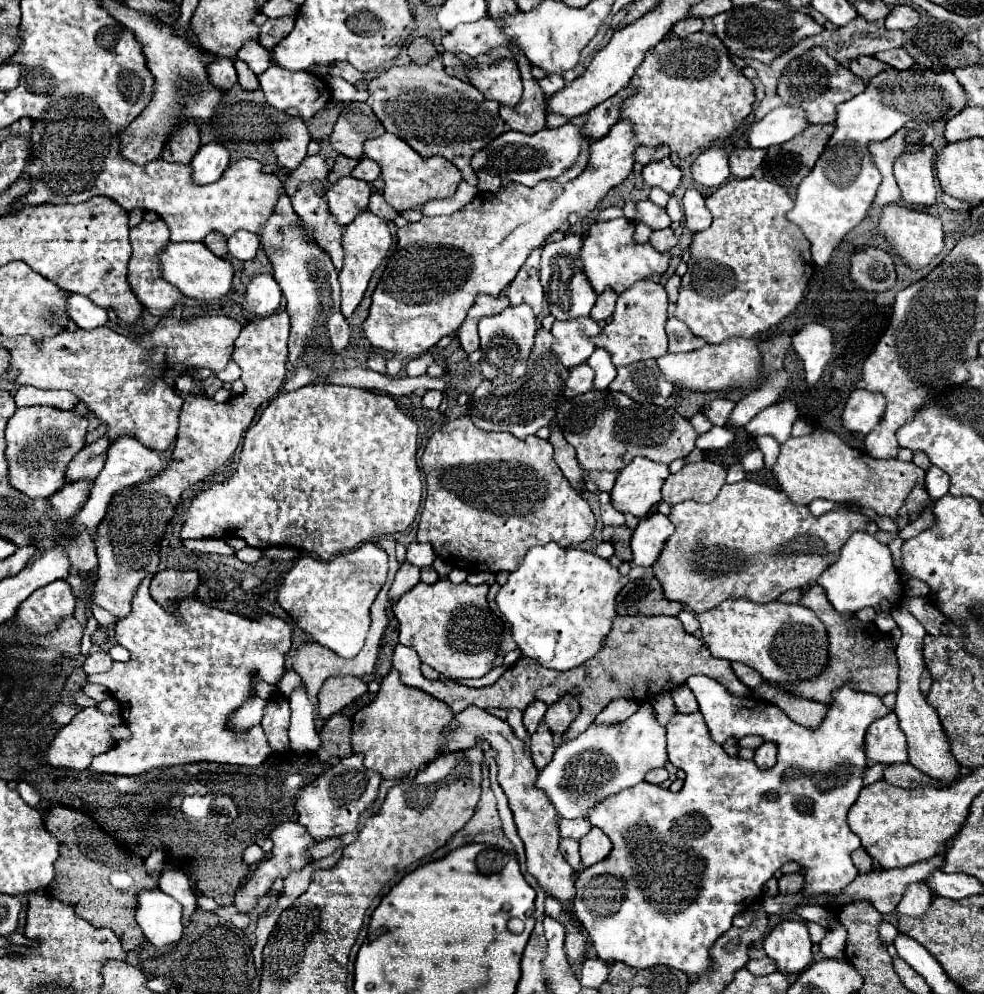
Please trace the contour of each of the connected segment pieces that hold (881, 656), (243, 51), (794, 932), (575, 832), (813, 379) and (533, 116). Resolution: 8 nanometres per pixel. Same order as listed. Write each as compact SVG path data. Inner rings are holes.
M813 585L807 589L799 601L799 605L815 611L815 615L821 619L821 623L827 627L827 639L829 639L829 663L811 681L799 681L789 685L785 689L787 693L795 697L805 697L823 705L829 705L833 699L833 691L849 683L857 691L873 693L877 697L885 697L887 693L895 693L899 687L899 665L895 655L895 643L889 633L881 633L875 623L859 621L853 613L839 613L831 607L831 603L825 597L825 591L821 585Z
M249 39L249 43L245 43L245 45L239 49L237 57L239 57L241 61L245 61L257 75L263 73L263 71L267 71L267 67L271 65L269 51L267 51L263 45L259 45L259 41L253 41L253 39Z
M783 921L779 923L763 941L765 953L775 961L777 971L785 975L801 975L807 965L813 961L811 939L807 933L807 925L799 921Z
M559 819L559 831L561 837L571 837L571 839L581 839L587 835L591 829L589 819Z
M809 323L793 335L793 349L805 365L806 383L813 387L820 380L823 367L833 353L831 331L819 323Z
M509 43L511 53L515 55L515 61L523 82L523 95L519 103L519 113L513 107L501 107L501 119L519 133L535 133L545 129L545 117L547 117L547 97L541 93L537 81L531 75L531 61L523 57L523 51L515 47L515 43Z

